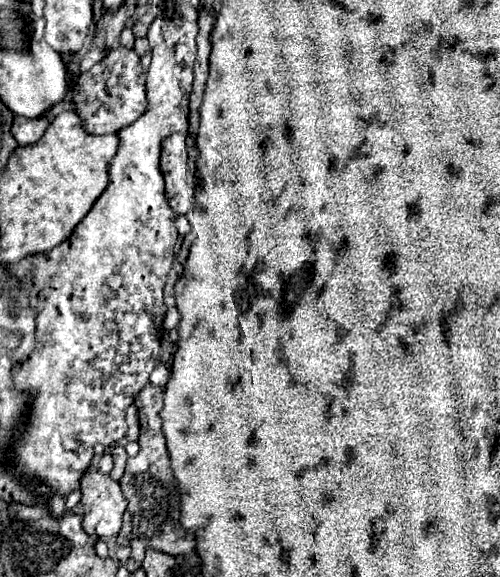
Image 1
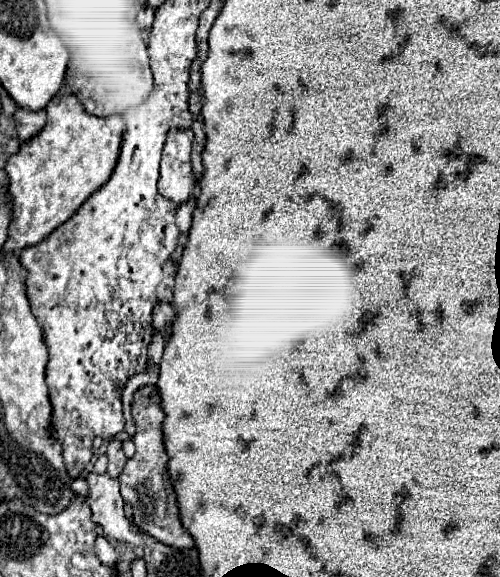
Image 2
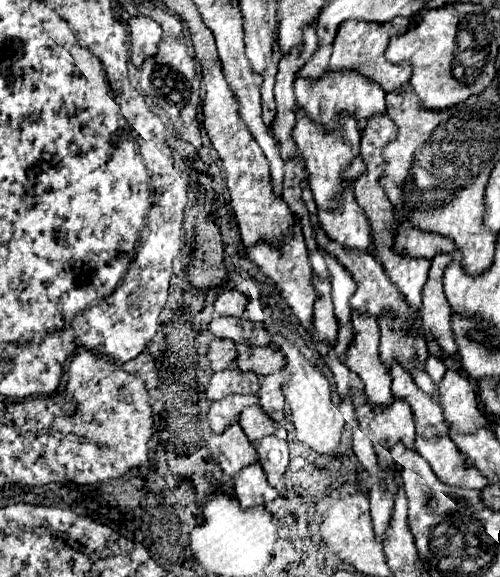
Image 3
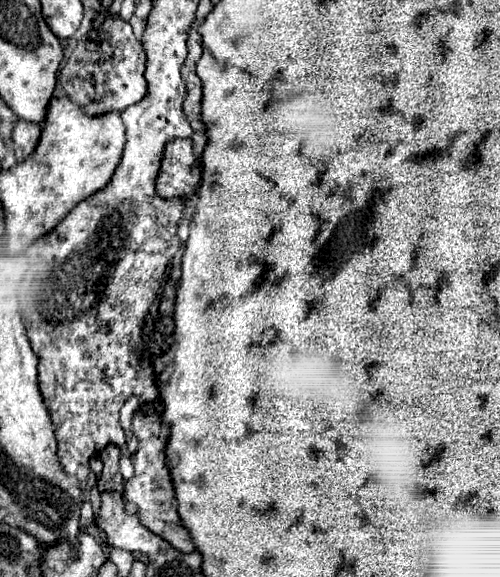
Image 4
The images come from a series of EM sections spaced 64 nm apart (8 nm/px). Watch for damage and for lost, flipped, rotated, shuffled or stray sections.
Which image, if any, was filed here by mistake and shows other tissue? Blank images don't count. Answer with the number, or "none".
3

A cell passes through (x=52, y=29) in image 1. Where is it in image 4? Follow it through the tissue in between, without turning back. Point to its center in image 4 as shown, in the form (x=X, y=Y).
(x=61, y=3)

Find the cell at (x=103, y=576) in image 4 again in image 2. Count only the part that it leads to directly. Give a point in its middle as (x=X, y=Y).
(x=106, y=554)

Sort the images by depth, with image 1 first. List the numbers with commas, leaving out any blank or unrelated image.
1, 2, 4

